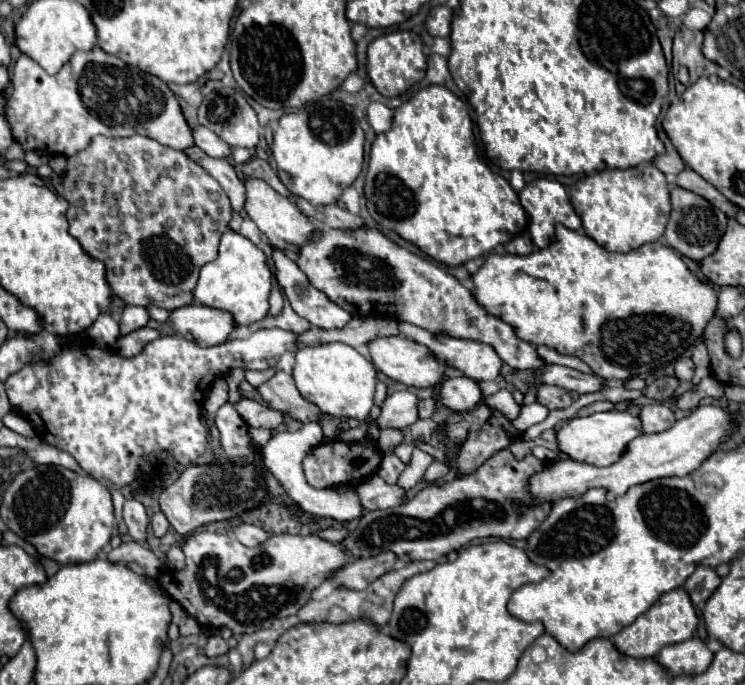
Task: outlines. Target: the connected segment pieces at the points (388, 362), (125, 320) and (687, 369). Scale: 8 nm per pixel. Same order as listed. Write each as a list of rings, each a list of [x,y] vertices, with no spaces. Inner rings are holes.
[[[394,335],[394,337],[376,337],[376,339],[368,341],[366,347],[368,347],[368,357],[370,357],[372,365],[378,371],[382,371],[386,377],[390,377],[392,381],[404,383],[408,387],[432,387],[442,381],[446,367],[442,363],[438,363],[424,345],[418,345],[406,337]]]
[[[128,305],[124,307],[122,311],[122,319],[120,319],[120,337],[144,327],[148,323],[148,313],[146,313],[146,307],[134,307],[134,305]]]
[[[680,357],[680,359],[674,363],[674,373],[676,373],[678,379],[690,381],[692,375],[694,375],[694,363],[692,363],[688,357]]]

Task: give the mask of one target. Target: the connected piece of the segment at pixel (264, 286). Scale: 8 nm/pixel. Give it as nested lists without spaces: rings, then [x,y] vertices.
[[[226,231],[218,245],[218,257],[200,269],[200,279],[194,287],[194,301],[232,315],[236,325],[252,325],[266,317],[272,273],[264,253],[236,231]]]

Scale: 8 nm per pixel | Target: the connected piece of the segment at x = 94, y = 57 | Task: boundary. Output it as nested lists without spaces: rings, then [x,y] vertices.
[[[100,47],[76,51],[56,75],[48,75],[26,55],[20,55],[14,61],[10,73],[6,121],[24,151],[70,157],[84,149],[96,135],[146,135],[178,151],[194,145],[192,131],[168,85],[138,67],[126,65],[118,57],[104,53]]]

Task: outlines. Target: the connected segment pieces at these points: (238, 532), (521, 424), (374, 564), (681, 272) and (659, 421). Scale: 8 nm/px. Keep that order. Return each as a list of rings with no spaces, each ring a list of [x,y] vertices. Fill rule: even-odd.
[[[240,523],[240,525],[232,527],[230,535],[236,537],[246,547],[256,547],[270,537],[270,533],[266,533],[262,527],[256,527],[256,525],[250,525],[250,523]]]
[[[540,403],[522,405],[522,411],[520,411],[520,415],[512,421],[512,425],[514,425],[520,433],[524,433],[528,427],[532,427],[534,423],[544,421],[546,417],[548,417],[548,409],[546,409],[544,405],[540,405]]]
[[[390,551],[380,553],[376,557],[368,557],[368,559],[352,559],[344,567],[336,569],[330,579],[334,583],[338,583],[340,587],[344,587],[344,589],[362,591],[374,579],[384,575],[394,563],[396,563],[396,555],[390,553]]]
[[[556,225],[556,239],[552,245],[548,245],[546,249],[536,249],[532,251],[530,255],[498,255],[498,253],[488,253],[484,257],[484,263],[482,267],[472,275],[472,283],[474,283],[474,289],[472,289],[472,295],[476,299],[476,303],[480,303],[480,307],[484,307],[484,311],[488,311],[490,315],[502,319],[504,323],[512,325],[516,335],[532,345],[546,345],[550,349],[556,349],[560,355],[572,355],[572,357],[578,357],[582,359],[586,365],[590,365],[590,369],[610,381],[610,379],[616,379],[616,381],[626,381],[630,377],[636,377],[636,375],[644,375],[644,373],[650,373],[658,367],[664,367],[672,361],[676,361],[688,345],[692,345],[704,331],[708,319],[714,315],[716,311],[716,291],[712,289],[712,285],[696,279],[690,269],[686,267],[686,263],[682,261],[682,257],[668,245],[658,245],[658,243],[648,243],[648,245],[642,245],[630,253],[608,253],[606,249],[602,249],[600,245],[596,245],[596,241],[592,241],[588,235],[584,233],[578,233],[578,231],[570,231],[566,229],[564,225]]]
[[[664,403],[644,405],[638,417],[640,417],[640,423],[642,423],[642,433],[646,433],[646,435],[658,433],[658,431],[666,431],[668,427],[672,427],[676,423],[674,411],[670,407],[666,407]],[[668,415],[670,415],[670,425],[668,425]]]

